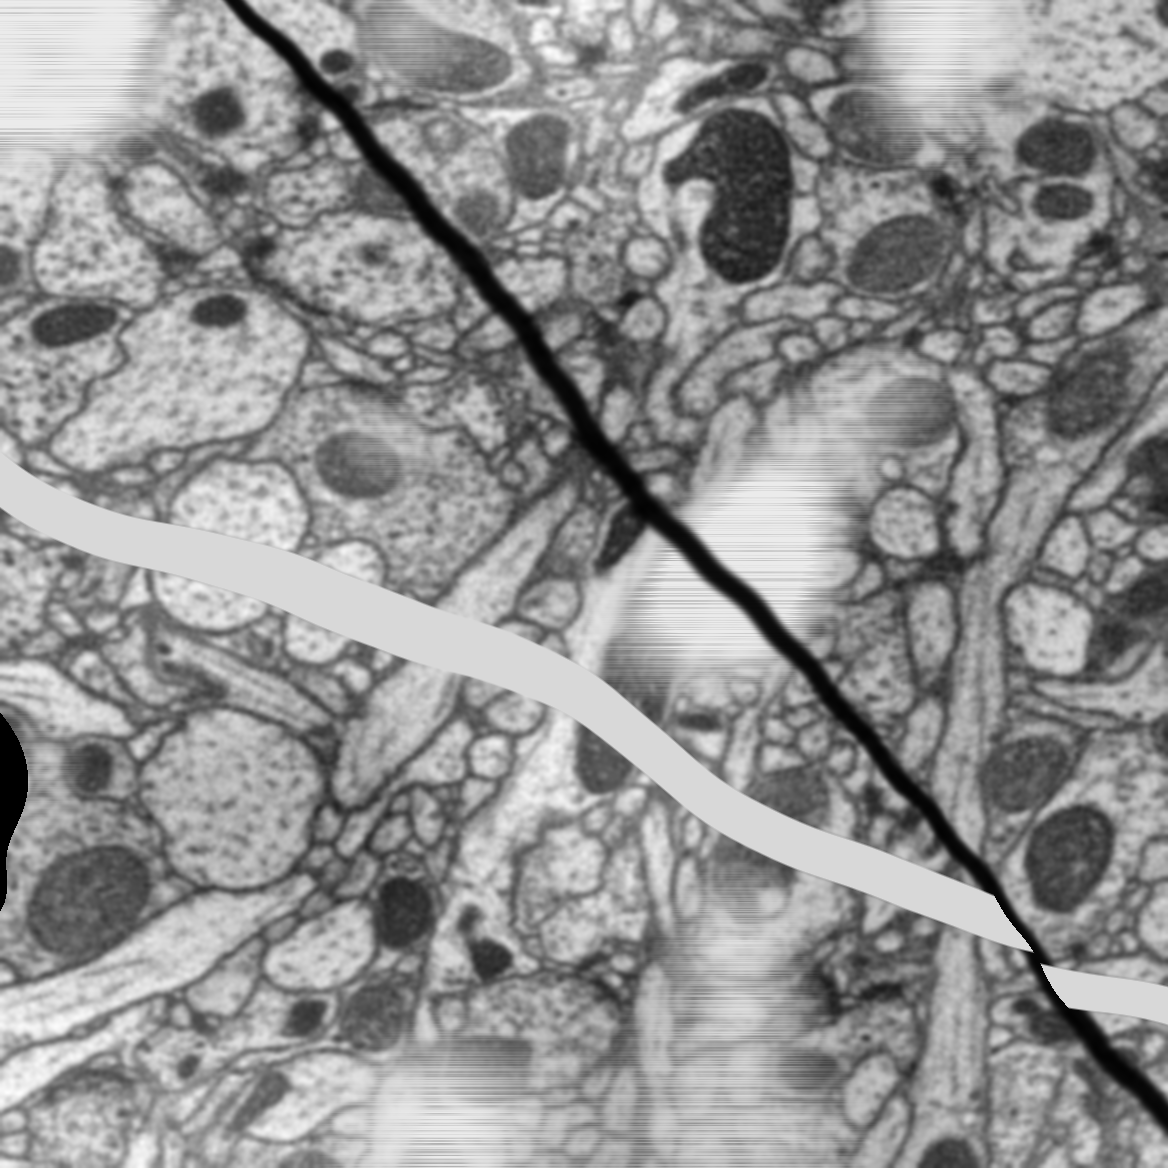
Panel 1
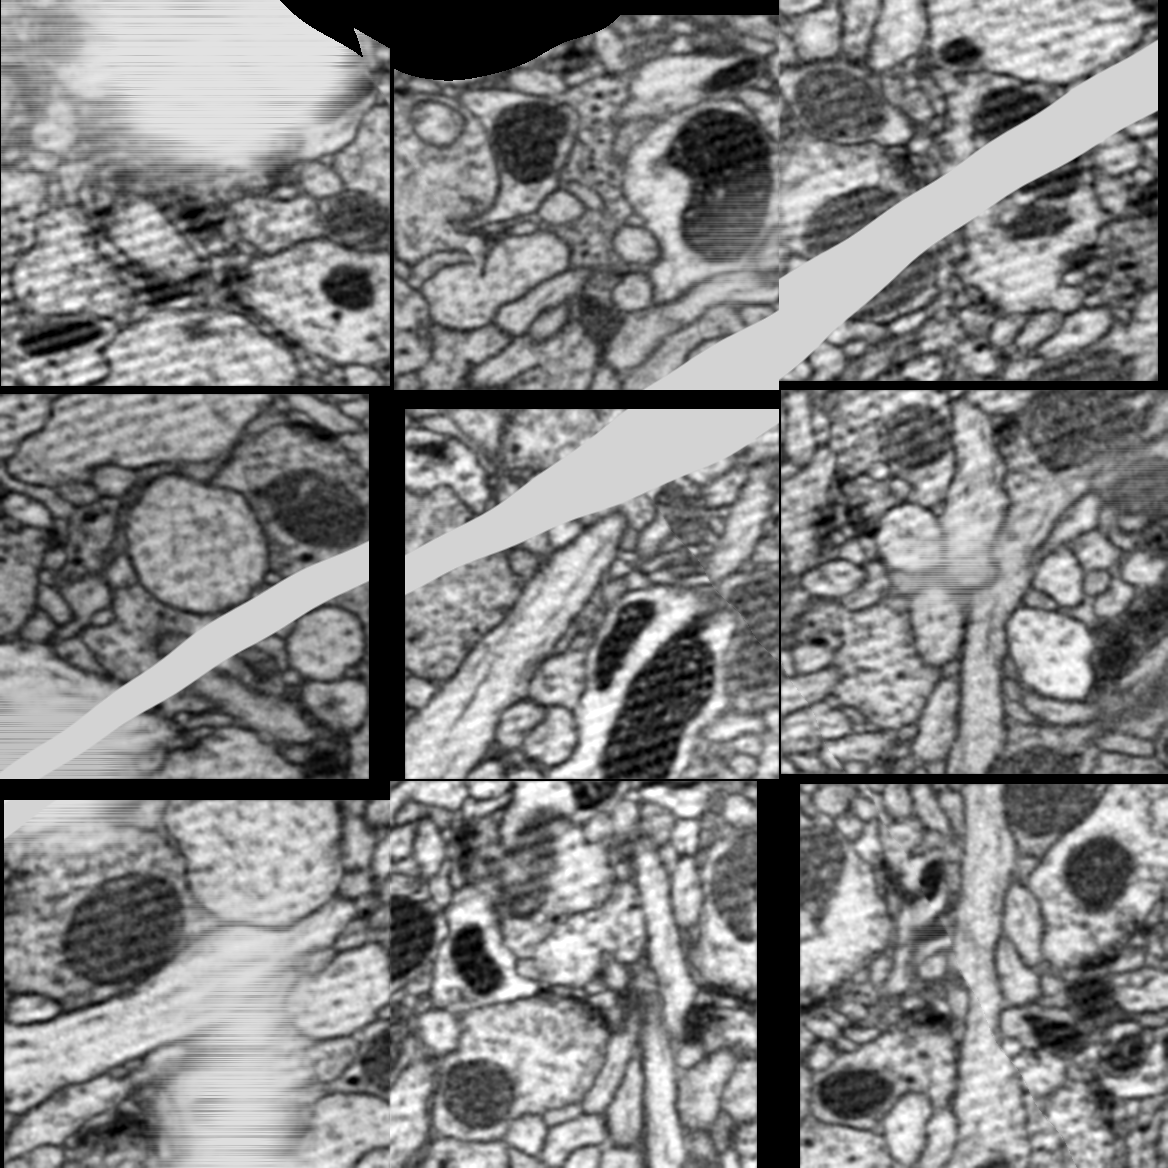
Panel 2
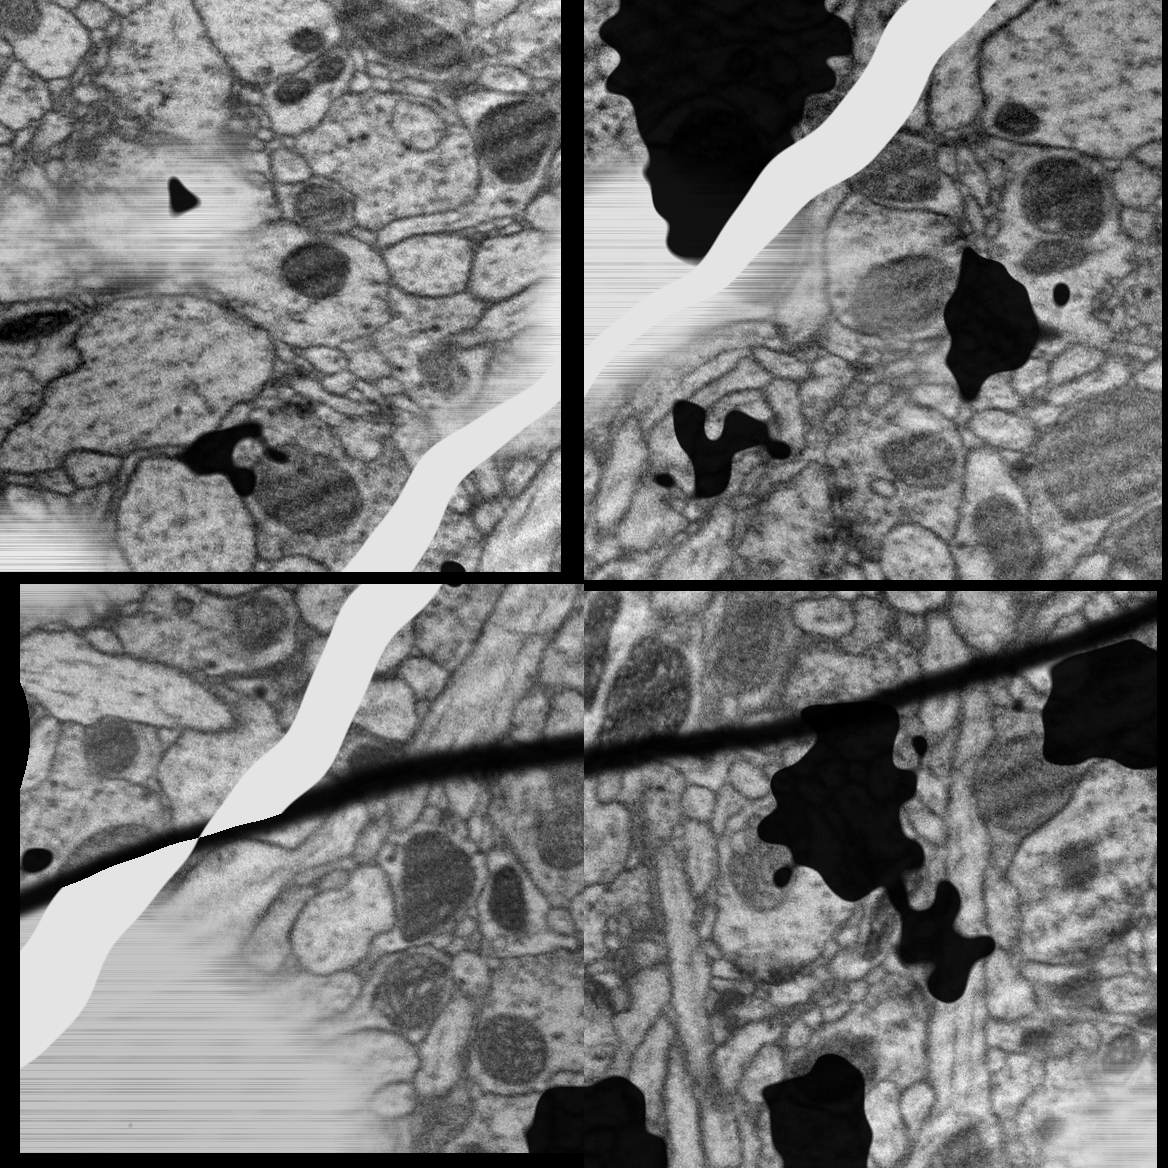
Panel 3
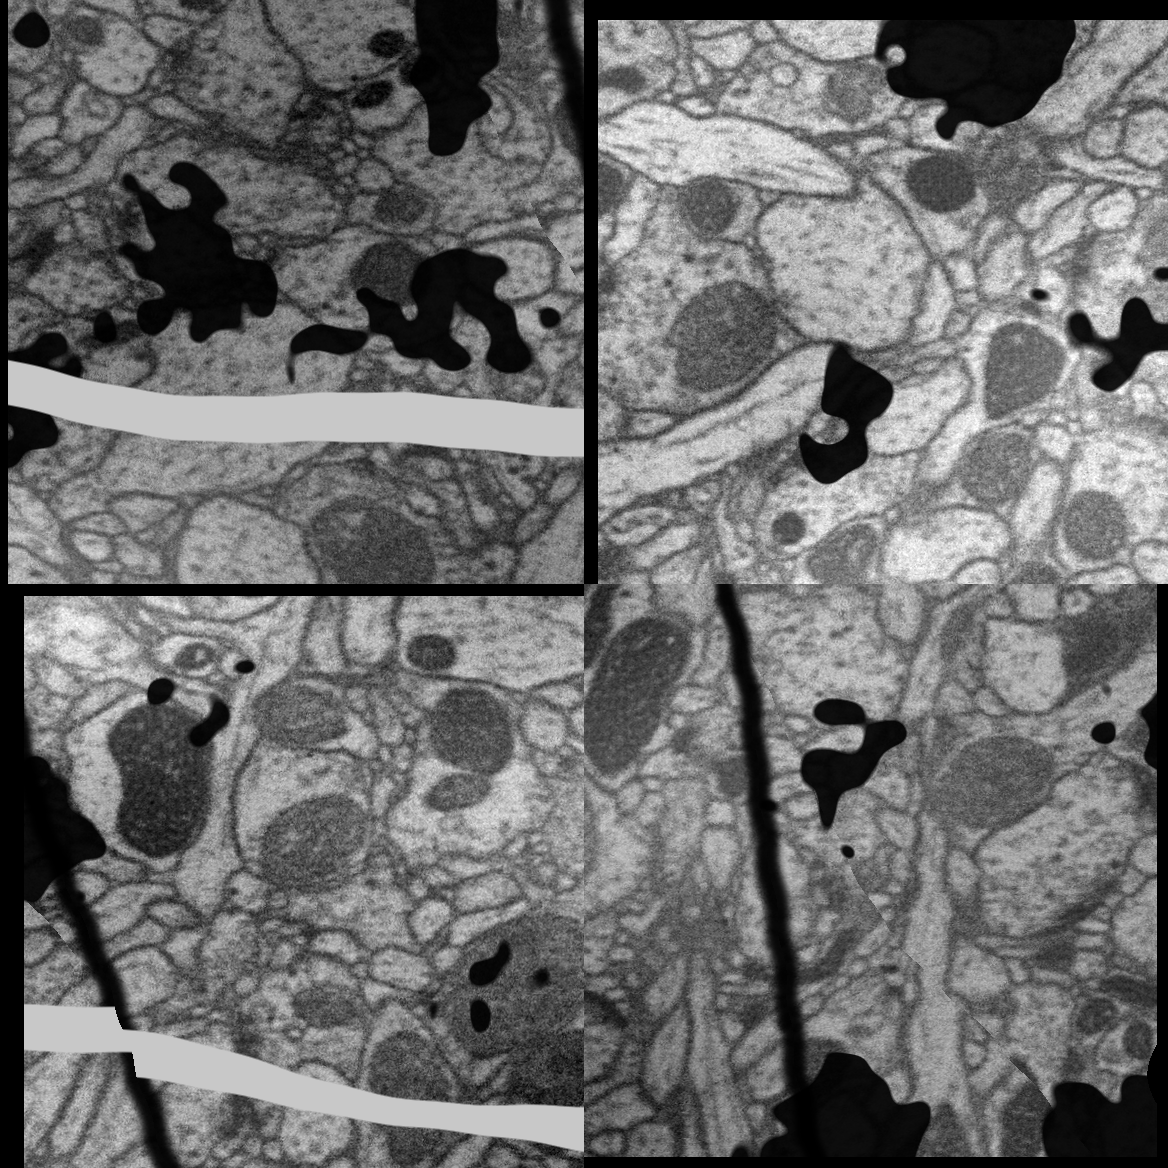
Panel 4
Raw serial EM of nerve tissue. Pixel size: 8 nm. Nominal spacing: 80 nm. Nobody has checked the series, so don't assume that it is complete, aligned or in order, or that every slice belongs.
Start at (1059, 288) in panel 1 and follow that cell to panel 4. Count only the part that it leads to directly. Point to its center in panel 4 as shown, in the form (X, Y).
(432, 914)

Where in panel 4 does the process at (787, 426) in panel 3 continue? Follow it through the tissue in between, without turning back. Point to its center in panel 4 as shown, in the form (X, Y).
(273, 637)

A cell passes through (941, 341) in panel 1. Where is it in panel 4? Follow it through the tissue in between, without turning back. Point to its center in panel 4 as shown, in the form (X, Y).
(338, 943)

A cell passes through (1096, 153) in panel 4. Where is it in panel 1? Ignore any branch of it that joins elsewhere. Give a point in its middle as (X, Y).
(482, 688)

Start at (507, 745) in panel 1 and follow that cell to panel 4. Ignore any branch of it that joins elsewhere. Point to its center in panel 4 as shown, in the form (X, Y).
(1115, 211)

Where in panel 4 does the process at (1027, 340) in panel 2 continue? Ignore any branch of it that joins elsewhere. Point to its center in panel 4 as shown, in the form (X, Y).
(494, 890)

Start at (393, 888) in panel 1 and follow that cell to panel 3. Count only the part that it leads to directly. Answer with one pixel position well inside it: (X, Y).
(435, 880)

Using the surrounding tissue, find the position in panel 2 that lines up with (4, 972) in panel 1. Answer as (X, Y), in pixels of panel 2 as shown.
(34, 1009)

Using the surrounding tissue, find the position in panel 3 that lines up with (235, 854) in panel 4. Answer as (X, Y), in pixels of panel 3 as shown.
(830, 302)

